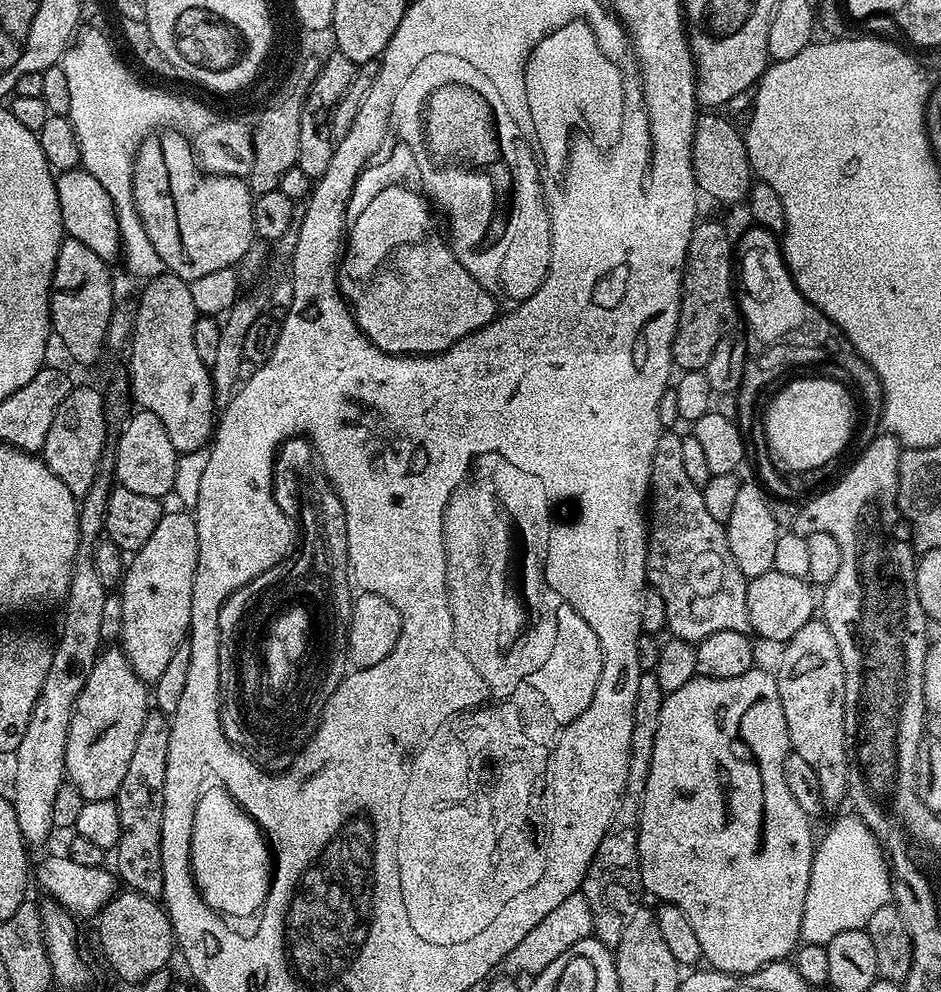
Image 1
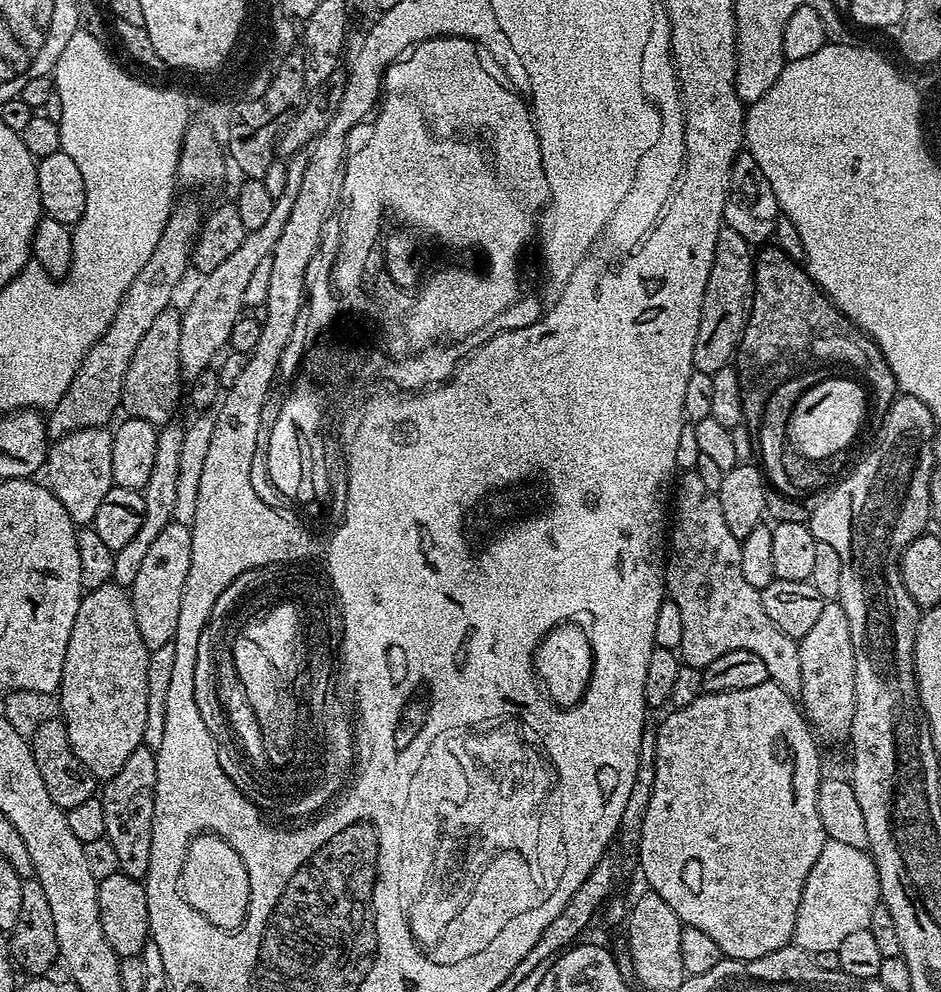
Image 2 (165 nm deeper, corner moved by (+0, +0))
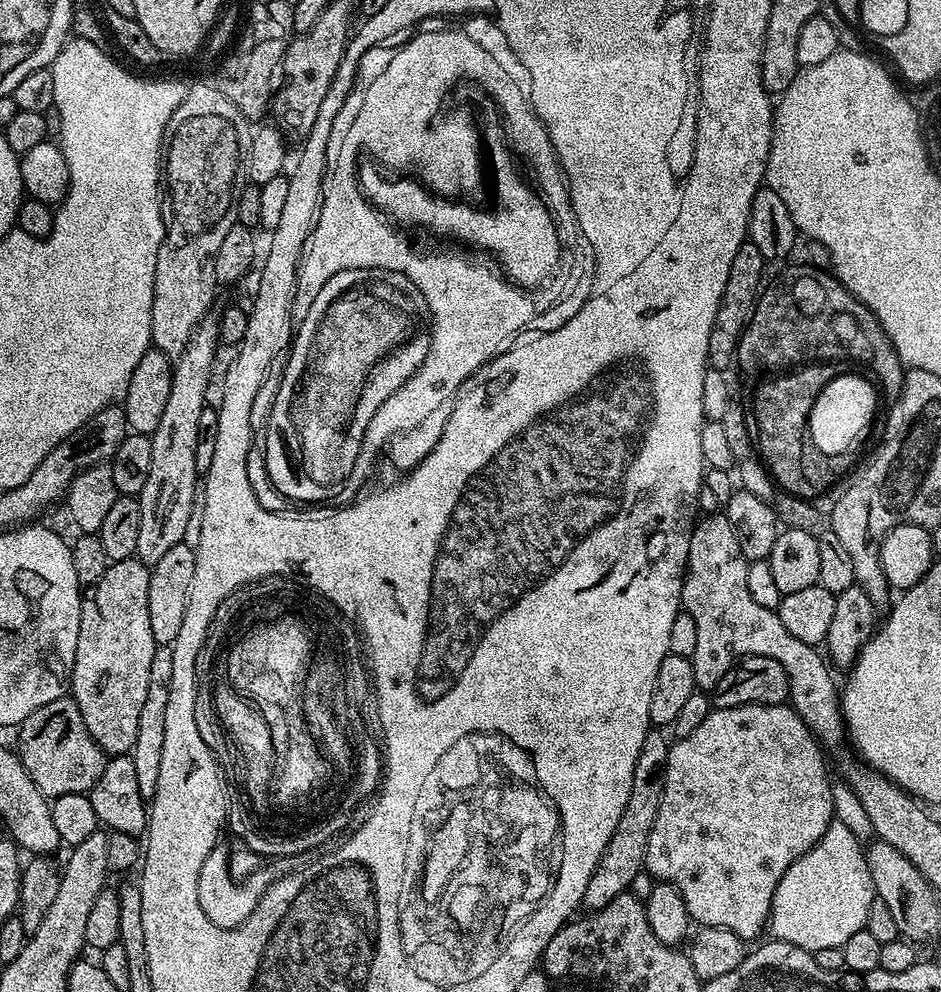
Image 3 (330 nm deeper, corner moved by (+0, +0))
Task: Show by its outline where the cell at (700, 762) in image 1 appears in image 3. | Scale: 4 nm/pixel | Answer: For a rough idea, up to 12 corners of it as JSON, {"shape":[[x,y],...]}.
{"shape":[[787,703],[669,747],[644,867],[689,917],[765,931],[834,819]]}

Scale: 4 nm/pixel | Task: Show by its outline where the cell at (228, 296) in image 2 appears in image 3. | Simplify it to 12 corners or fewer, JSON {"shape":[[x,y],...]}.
{"shape":[[206,318],[175,359],[150,434],[137,559],[181,543],[200,474],[199,415],[219,343]]}

